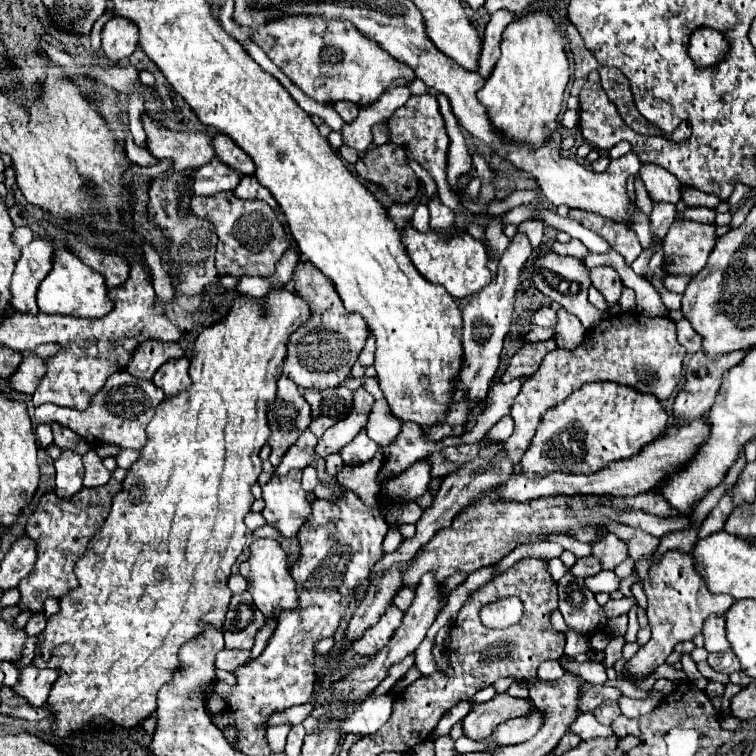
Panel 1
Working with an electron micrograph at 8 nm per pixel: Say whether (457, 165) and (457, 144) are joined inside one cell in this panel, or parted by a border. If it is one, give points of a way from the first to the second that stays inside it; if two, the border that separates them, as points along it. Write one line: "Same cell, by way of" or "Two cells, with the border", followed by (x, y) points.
Same cell, by way of (457, 155)

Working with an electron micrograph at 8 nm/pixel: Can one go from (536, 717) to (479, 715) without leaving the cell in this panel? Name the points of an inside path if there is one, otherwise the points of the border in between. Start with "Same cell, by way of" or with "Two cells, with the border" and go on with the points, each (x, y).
Two cells, with the border (489, 739), (500, 724), (520, 716), (529, 715), (533, 711), (533, 707), (535, 707)

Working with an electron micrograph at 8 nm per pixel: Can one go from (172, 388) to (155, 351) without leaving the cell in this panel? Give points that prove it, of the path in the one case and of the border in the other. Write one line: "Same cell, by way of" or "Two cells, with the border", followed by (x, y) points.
Two cells, with the border (152, 379), (154, 374), (157, 373), (158, 368), (162, 367), (162, 364), (169, 363), (173, 359), (180, 359), (183, 355), (187, 354)

